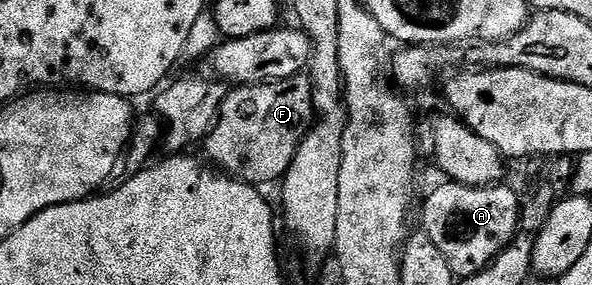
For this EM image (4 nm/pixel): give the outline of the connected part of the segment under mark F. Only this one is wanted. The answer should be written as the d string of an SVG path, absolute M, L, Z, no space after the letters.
M306 76L266 81L263 85L241 85L224 96L219 116L201 149L207 152L206 160L218 172L247 185L264 187L270 181L282 182L293 163L293 155L297 155L297 147L315 124L315 119L311 82Z

